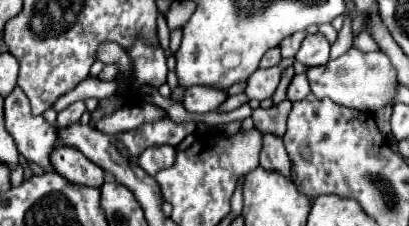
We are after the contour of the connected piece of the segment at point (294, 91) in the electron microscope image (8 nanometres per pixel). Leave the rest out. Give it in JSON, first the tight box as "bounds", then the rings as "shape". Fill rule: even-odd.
{"bounds":[287,74,309,102],"shape":[[[295,74],[293,82],[289,84],[289,90],[287,90],[287,98],[291,102],[295,100],[303,100],[307,94],[309,94],[309,82],[307,82],[307,76],[305,74]]]}

